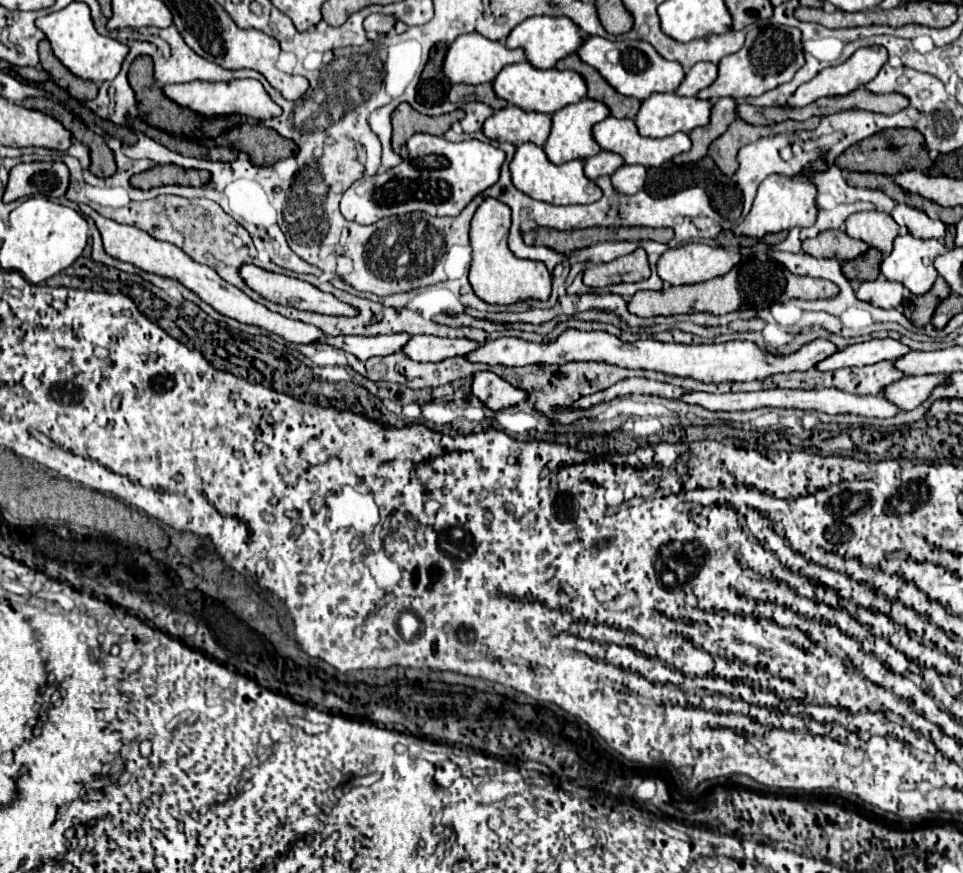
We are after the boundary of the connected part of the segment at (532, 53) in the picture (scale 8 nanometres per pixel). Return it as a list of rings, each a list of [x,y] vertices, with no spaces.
[[[544,15],[544,17],[530,17],[530,19],[522,21],[520,25],[516,25],[510,31],[510,35],[506,37],[504,45],[508,49],[524,49],[526,61],[536,69],[552,69],[556,65],[556,61],[574,53],[582,41],[584,41],[584,37],[578,33],[578,27],[570,19]]]

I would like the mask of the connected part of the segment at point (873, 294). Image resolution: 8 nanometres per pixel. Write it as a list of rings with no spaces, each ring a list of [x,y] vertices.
[[[878,277],[874,281],[866,281],[860,285],[856,297],[860,301],[868,301],[880,309],[894,309],[904,301],[904,285],[888,281],[886,277]]]

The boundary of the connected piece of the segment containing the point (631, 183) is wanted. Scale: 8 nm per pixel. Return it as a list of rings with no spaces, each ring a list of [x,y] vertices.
[[[622,165],[612,173],[612,187],[622,195],[634,195],[644,187],[646,169],[642,165]]]

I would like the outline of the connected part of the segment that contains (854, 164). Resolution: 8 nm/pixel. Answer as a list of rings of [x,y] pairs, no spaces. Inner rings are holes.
[[[886,129],[880,133],[874,133],[872,137],[866,137],[854,145],[850,145],[836,161],[834,165],[848,171],[862,171],[862,173],[884,173],[884,175],[896,175],[904,167],[904,157],[918,157],[920,167],[930,167],[932,161],[926,151],[924,135],[918,129]]]

